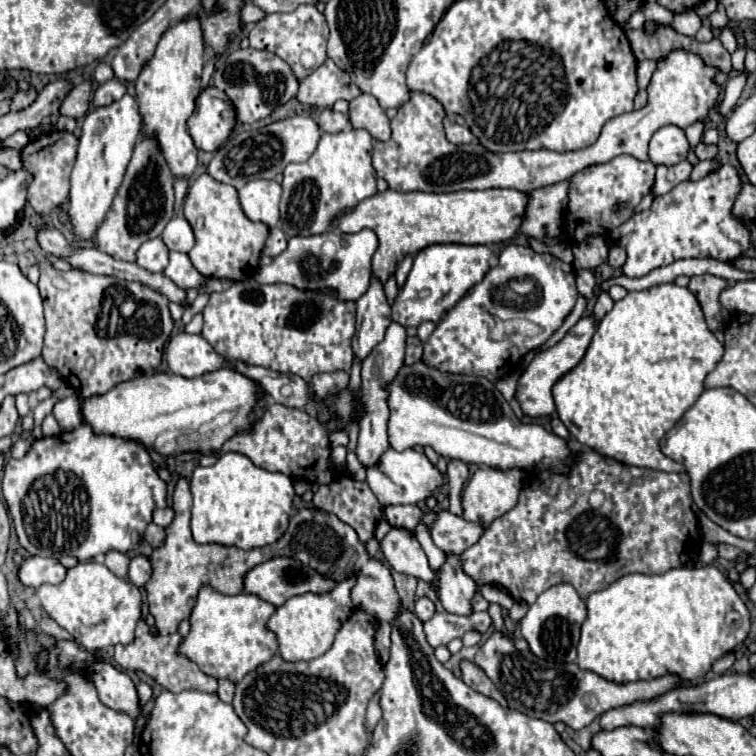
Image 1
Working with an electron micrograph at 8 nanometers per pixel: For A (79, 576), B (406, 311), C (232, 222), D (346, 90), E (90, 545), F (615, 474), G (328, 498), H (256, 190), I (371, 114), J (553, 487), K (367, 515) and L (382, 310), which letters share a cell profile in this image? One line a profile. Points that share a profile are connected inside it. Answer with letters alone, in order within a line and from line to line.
A
B
C
D
E
F J
G K
H
I
L

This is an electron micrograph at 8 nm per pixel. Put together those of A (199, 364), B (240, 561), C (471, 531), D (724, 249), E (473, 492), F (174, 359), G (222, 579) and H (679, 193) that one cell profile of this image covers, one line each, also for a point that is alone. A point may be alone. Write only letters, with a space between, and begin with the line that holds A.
A F
B G
C
D H
E

